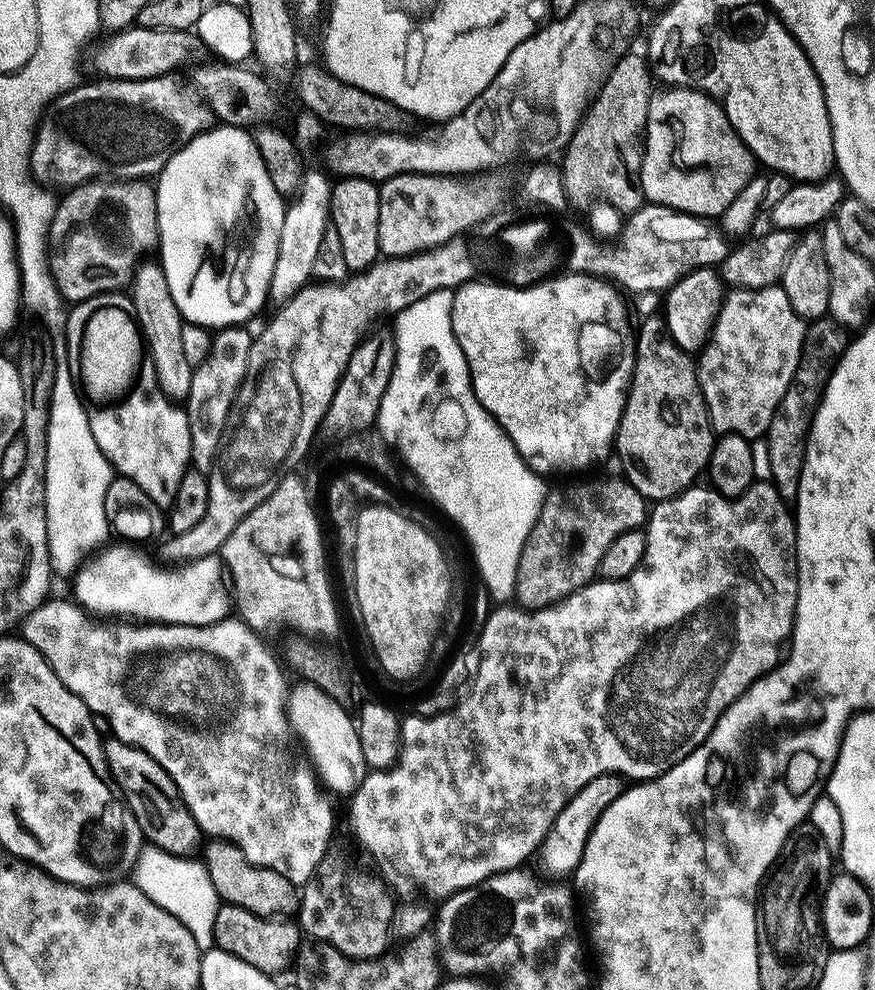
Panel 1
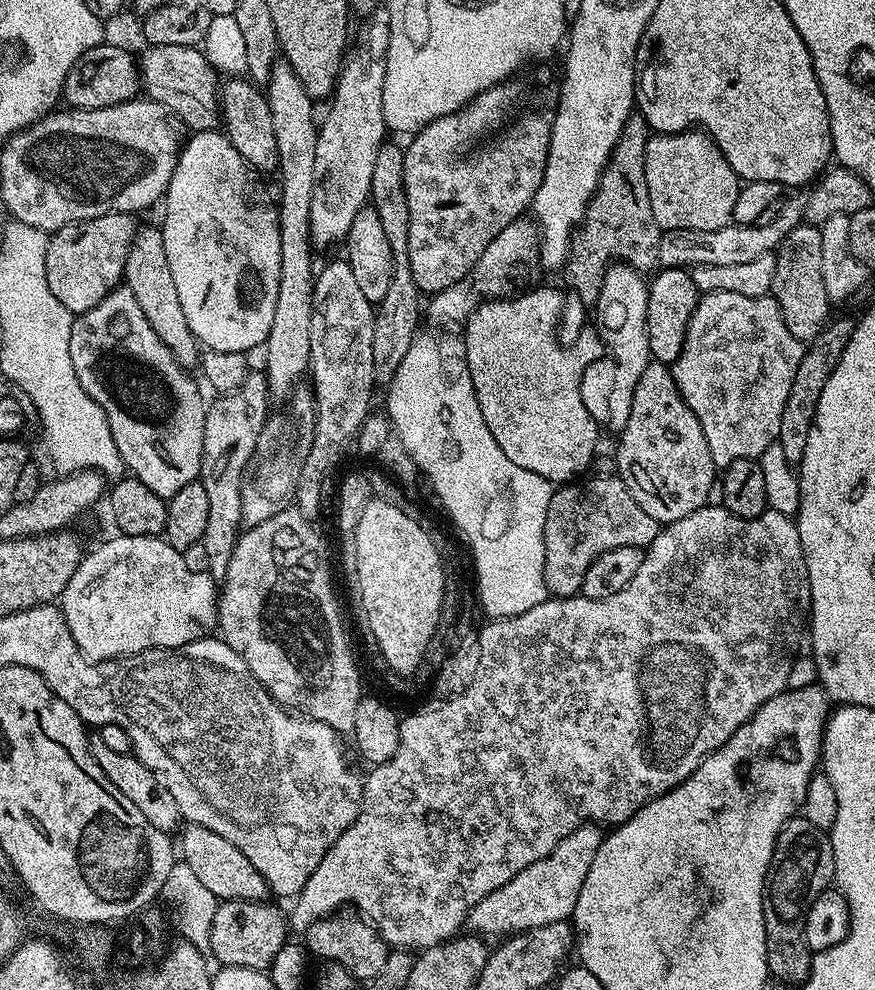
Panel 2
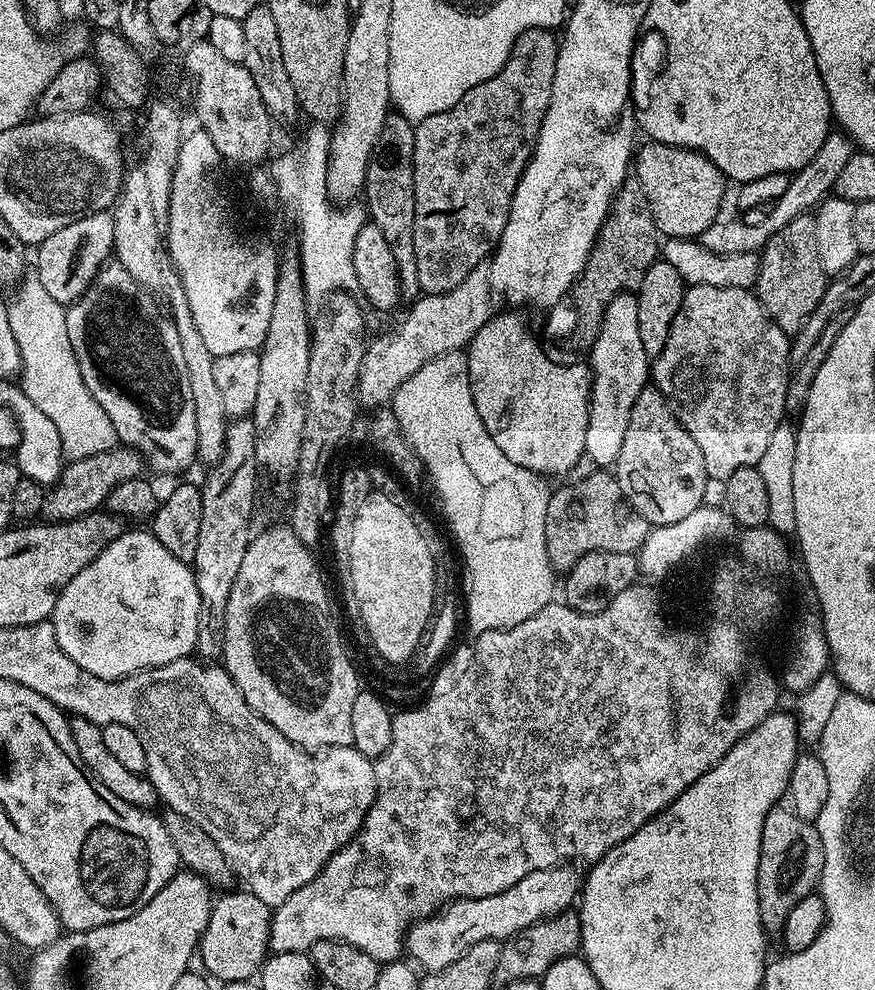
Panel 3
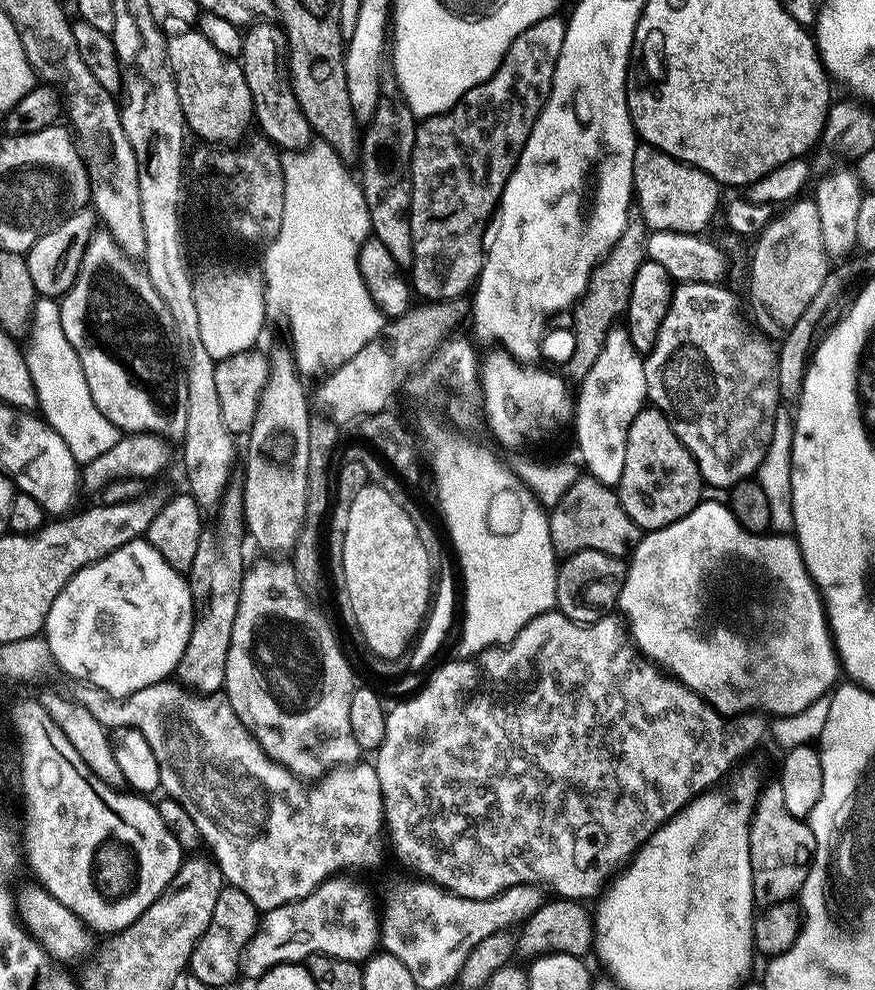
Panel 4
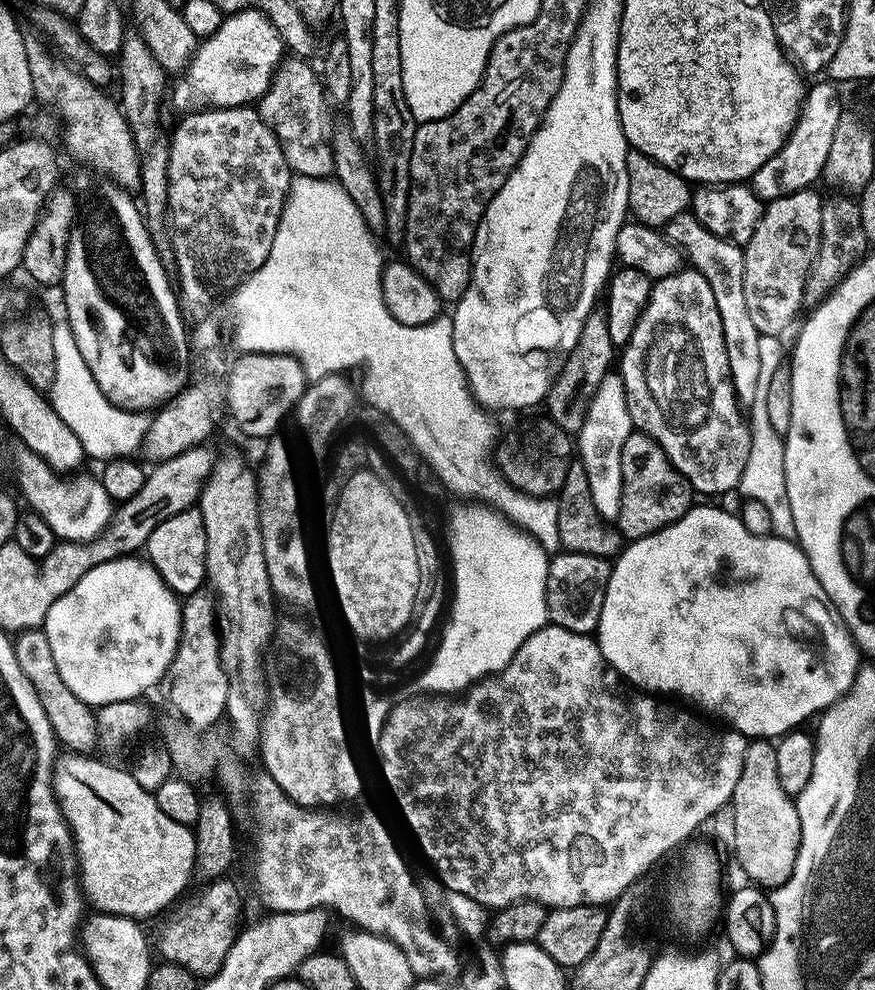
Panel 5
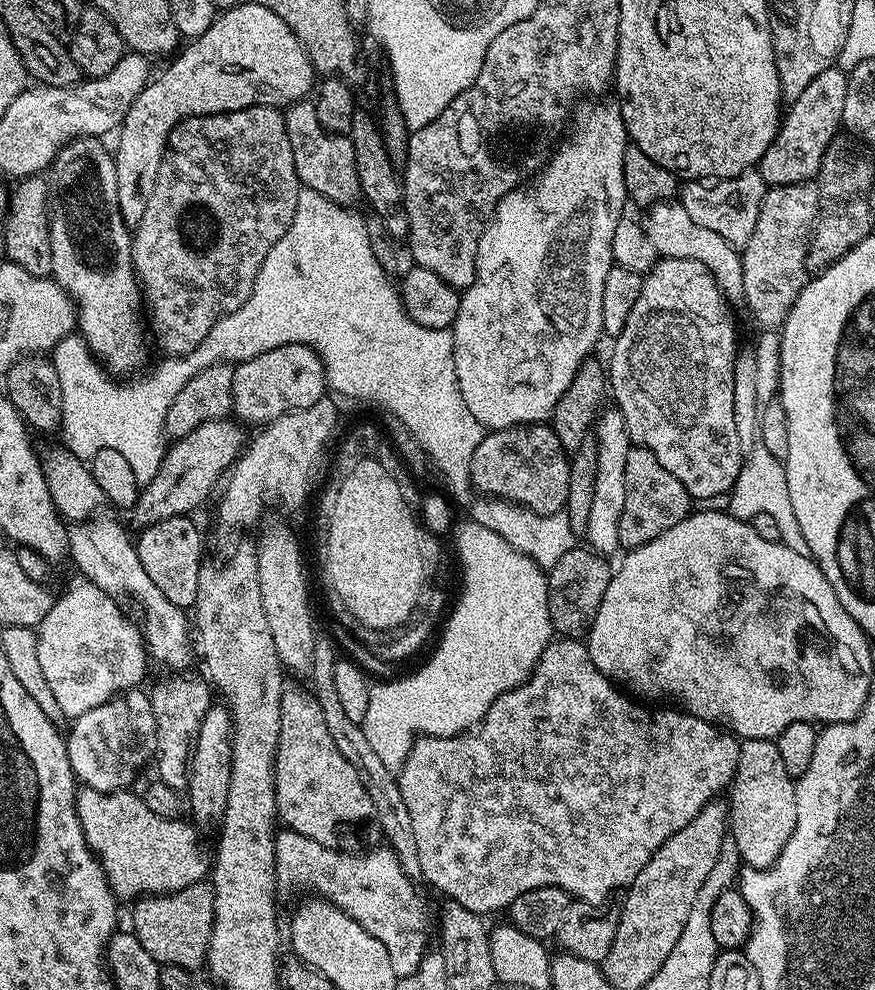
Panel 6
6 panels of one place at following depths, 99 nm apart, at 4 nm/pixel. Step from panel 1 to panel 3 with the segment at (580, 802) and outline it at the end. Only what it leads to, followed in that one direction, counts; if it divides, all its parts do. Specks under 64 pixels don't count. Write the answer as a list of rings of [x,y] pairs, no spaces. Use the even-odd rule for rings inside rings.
[[[557,866],[538,870],[496,896],[445,903],[435,914],[419,919],[409,927],[404,937],[407,959],[421,969],[424,967],[425,973],[440,972],[450,966],[450,962],[458,962],[458,958],[462,958],[462,954],[478,942],[503,942],[539,920],[569,911],[582,888],[581,874],[579,876],[572,868],[575,867]]]

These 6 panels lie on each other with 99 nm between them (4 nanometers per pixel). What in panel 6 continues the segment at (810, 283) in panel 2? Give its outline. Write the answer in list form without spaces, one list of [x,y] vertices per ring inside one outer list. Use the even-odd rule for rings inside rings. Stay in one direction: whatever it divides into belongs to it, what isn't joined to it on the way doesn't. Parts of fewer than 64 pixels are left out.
[[[812,180],[769,187],[758,210],[758,226],[742,249],[744,304],[764,328],[779,329],[806,283],[806,254],[818,214],[818,190]]]

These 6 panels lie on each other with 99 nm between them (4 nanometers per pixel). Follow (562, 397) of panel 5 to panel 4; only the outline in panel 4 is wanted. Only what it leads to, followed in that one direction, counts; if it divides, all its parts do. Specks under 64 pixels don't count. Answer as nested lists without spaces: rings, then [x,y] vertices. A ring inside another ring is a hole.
[[[630,226],[624,232],[619,242],[614,245],[599,266],[592,272],[588,280],[587,290],[572,310],[574,314],[574,342],[570,358],[566,362],[563,375],[573,383],[579,384],[590,372],[605,346],[609,330],[615,327],[617,320],[627,311],[630,300],[630,289],[638,266],[644,263],[647,253],[647,237],[643,227]],[[641,228],[641,229],[640,229]],[[572,379],[572,380],[571,380]]]

